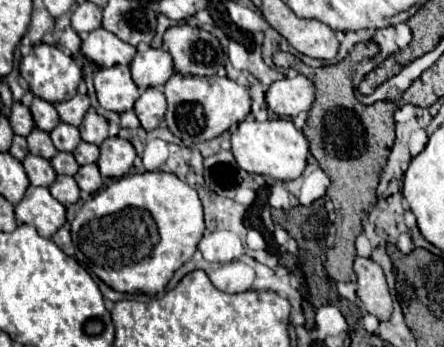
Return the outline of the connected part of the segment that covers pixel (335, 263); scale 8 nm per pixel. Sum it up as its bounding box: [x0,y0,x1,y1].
[274,52,394,282]

